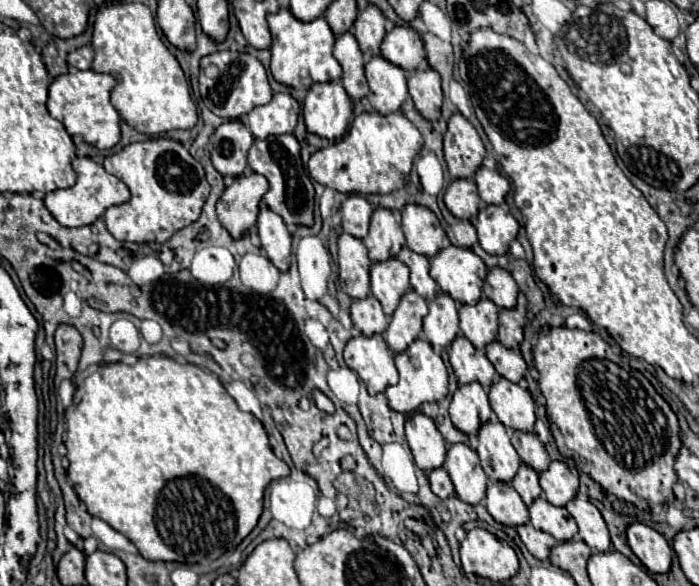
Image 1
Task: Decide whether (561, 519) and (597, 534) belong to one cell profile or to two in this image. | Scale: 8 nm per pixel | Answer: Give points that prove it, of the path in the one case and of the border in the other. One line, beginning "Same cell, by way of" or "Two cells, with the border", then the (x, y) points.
Two cells, with the border (565, 506), (565, 508), (567, 508), (567, 510), (569, 511), (569, 514), (571, 514), (571, 516), (575, 518), (575, 522), (577, 523), (577, 538)

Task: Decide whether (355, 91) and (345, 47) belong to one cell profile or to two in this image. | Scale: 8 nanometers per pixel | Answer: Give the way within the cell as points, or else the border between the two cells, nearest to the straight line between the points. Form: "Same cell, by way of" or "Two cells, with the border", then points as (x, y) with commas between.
Same cell, by way of (347, 69)

